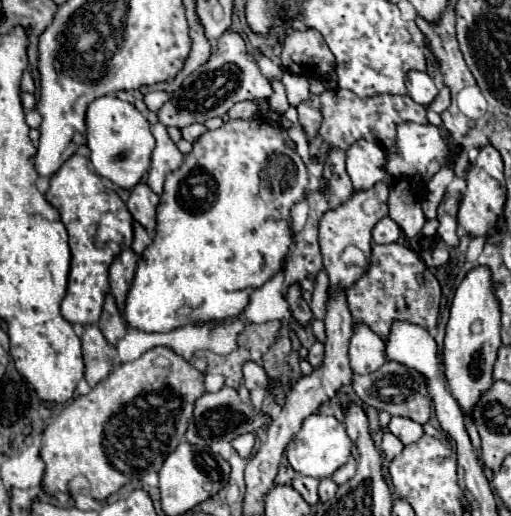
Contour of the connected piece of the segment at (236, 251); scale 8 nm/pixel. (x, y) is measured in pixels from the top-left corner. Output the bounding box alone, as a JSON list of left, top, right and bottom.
[122,119,308,333]

